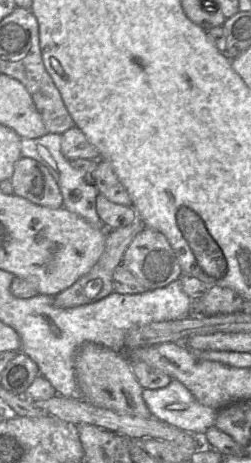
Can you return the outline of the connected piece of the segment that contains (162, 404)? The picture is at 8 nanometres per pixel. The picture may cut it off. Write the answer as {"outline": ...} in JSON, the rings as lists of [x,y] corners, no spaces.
{"outline":[[[171,379],[170,384],[165,388],[143,389],[142,397],[153,418],[180,430],[195,435],[204,435],[210,427],[215,425],[218,411],[198,402],[191,391],[176,379]]]}

